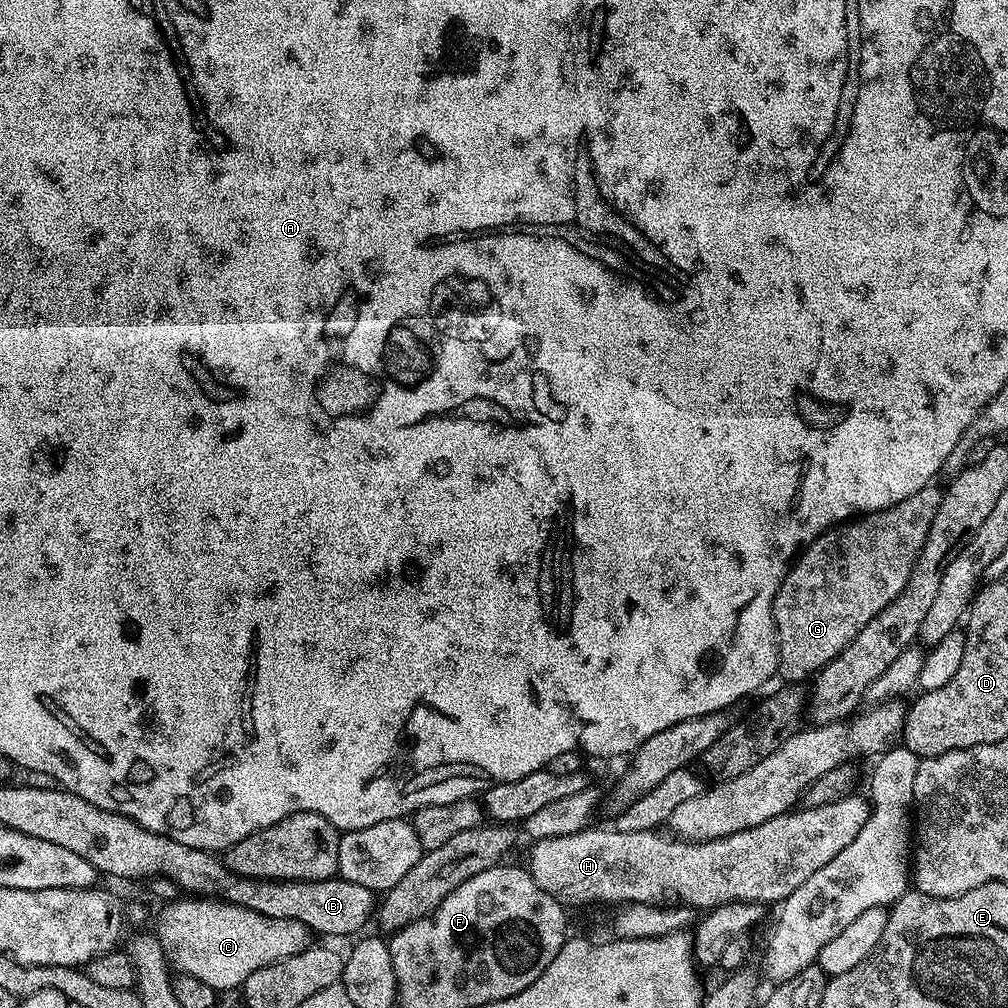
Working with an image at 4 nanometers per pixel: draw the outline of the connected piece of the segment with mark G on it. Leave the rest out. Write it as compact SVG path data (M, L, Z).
M935 483L928 484L918 490L918 494L910 494L910 498L902 498L902 502L894 506L835 525L797 555L772 603L772 623L776 625L776 670L779 679L784 679L781 681L804 682L807 676L808 679L815 677L860 633L870 618L882 614L882 610L906 590L906 582L910 582L918 554L930 534L934 514L938 514L942 492L936 487Z

